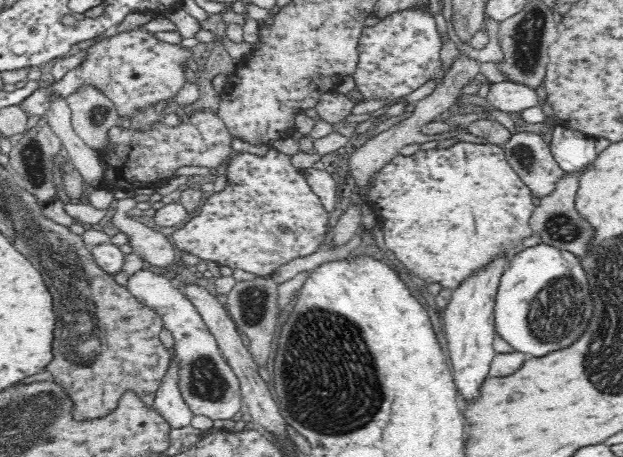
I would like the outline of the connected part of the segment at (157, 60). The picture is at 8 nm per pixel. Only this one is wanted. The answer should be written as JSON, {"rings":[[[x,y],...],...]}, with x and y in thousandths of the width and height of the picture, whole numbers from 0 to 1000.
{"rings":[[[228,63],[193,74],[178,72],[172,83],[141,105],[141,112],[140,129],[125,147],[109,155],[88,184],[75,184],[77,193],[67,188],[27,230],[50,260],[56,260],[77,241],[80,201],[93,201],[101,214],[109,214],[128,193],[130,184],[144,182],[170,206],[170,212],[183,225],[189,249],[212,256],[212,245],[218,236],[231,236],[238,228],[283,212],[299,175],[292,147],[308,138],[308,107],[254,90],[239,74],[239,68]]]}

